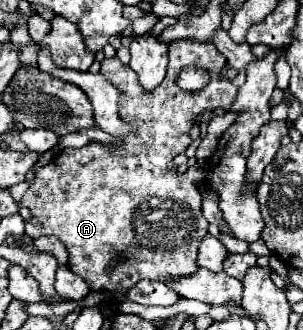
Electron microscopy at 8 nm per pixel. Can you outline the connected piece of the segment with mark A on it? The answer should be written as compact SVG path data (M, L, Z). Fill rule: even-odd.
M179 39L168 46L167 73L163 83L155 91L143 91L143 87L139 87L135 71L129 65L123 65L117 57L101 61L101 73L123 91L119 115L139 127L139 135L135 135L135 139L121 139L127 145L127 151L117 149L115 153L109 153L109 145L103 143L89 143L81 149L65 149L53 159L53 163L35 171L35 181L21 199L21 205L25 205L33 215L33 219L25 223L25 233L29 237L59 237L69 251L69 271L85 279L91 287L91 293L105 293L111 301L125 301L127 291L141 279L159 279L169 285L171 281L193 275L199 269L199 243L209 233L209 223L201 211L201 193L195 187L195 181L203 179L203 169L193 166L179 175L173 165L173 157L189 147L189 129L193 117L207 109L231 107L237 95L237 87L229 79L221 77L225 59L213 43ZM189 65L203 67L211 75L209 83L199 91L183 91L177 85L181 69Z

